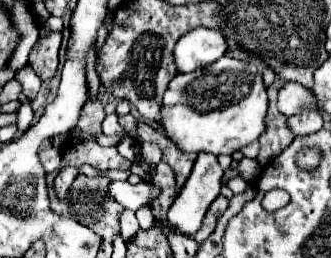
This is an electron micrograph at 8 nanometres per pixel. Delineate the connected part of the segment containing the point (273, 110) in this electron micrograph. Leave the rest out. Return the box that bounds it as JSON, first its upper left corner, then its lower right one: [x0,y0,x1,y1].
[257,79,295,167]

